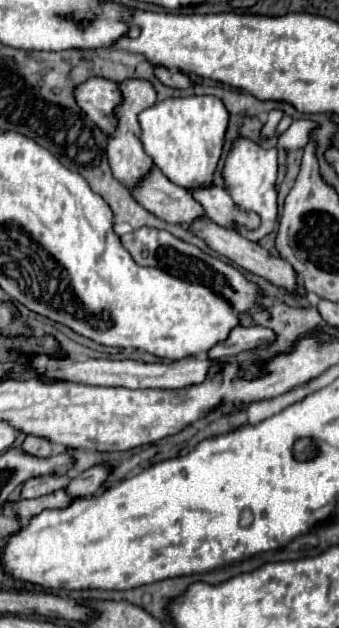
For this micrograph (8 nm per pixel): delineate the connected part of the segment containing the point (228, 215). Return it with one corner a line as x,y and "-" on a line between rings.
219,186
203,188
203,190
191,190
191,192
203,204
207,216
215,224
219,224
223,228
231,228
231,230
237,230
237,228
257,230
261,226
261,218
255,212
241,210
231,200
231,196
223,188
219,188

